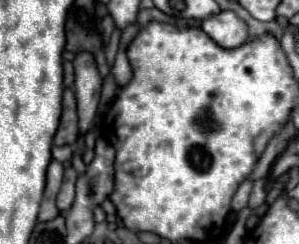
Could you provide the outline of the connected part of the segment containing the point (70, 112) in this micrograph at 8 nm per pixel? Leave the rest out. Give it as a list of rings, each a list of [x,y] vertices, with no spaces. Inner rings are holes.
[[[65,89],[63,95],[63,115],[61,115],[61,125],[55,133],[55,145],[73,145],[79,135],[77,127],[77,103],[75,103],[75,91]]]

